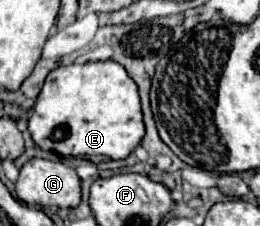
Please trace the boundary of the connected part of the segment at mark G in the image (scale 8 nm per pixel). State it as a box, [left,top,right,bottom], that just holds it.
[17,158,81,208]

